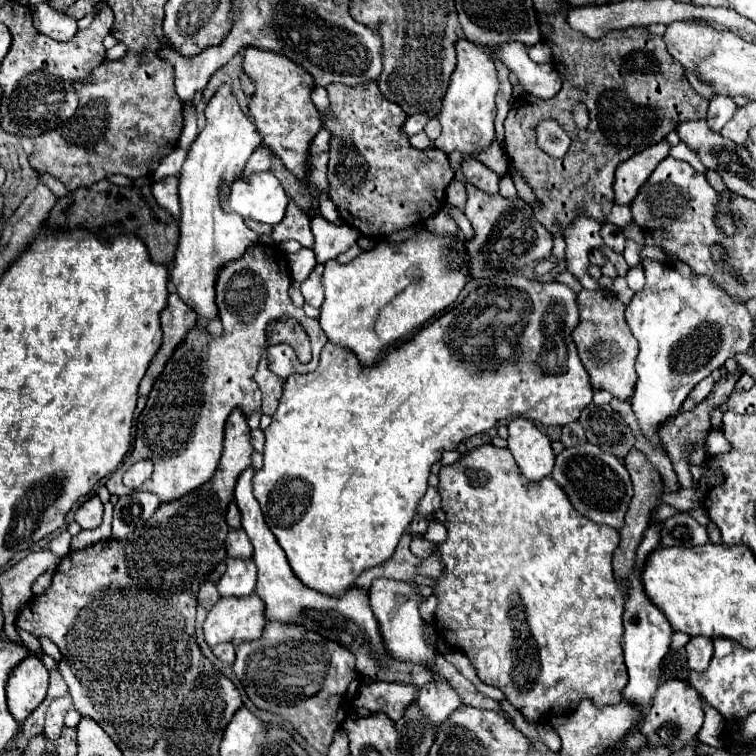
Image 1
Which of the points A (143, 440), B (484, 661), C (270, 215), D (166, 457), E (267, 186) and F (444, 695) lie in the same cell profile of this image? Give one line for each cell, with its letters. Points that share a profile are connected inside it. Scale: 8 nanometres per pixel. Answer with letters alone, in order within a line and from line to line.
A D
B
C E
F

